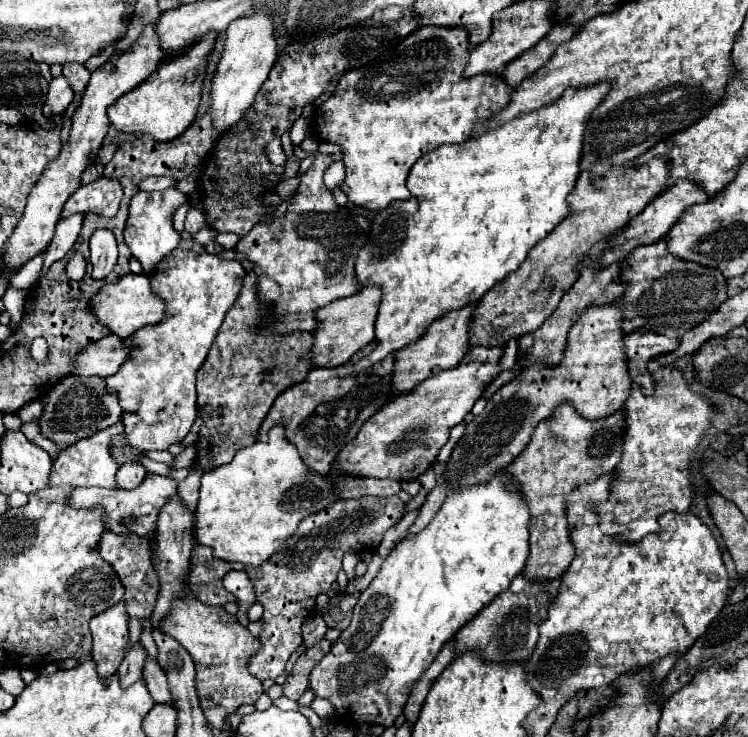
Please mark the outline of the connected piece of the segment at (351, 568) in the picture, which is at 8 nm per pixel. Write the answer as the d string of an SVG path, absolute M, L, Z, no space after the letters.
M347 554L347 556L343 558L343 570L345 570L345 574L347 574L349 582L357 578L357 576L355 576L355 566L357 566L357 562L359 562L359 560L361 560L361 556L359 556L359 554Z

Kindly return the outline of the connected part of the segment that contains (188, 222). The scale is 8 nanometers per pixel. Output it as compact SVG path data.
M191 208L187 212L187 218L185 218L185 230L189 234L197 234L201 228L207 226L207 220L205 220L205 212L197 210L197 208Z

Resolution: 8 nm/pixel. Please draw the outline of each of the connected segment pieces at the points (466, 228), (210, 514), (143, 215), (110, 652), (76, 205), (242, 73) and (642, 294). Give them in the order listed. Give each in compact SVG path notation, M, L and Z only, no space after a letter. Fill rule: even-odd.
M603 80L595 86L567 88L547 106L519 114L497 128L485 130L477 138L467 138L463 144L443 144L413 164L407 178L411 198L395 201L389 208L377 212L373 218L373 238L357 254L355 270L359 282L363 286L369 282L379 284L383 288L383 300L375 322L377 348L359 360L355 370L367 370L389 352L411 344L435 318L449 310L477 302L493 284L517 270L529 250L571 214L567 196L579 176L583 132L593 110L611 90L609 86L609 80Z
M273 426L267 434L267 442L257 440L255 444L241 448L235 458L219 466L211 472L205 472L201 476L201 490L199 490L199 504L195 510L197 522L195 532L197 540L205 546L213 548L213 556L225 560L225 562L241 562L249 566L259 566L265 560L269 560L283 542L297 532L297 526L303 518L307 518L313 512L323 510L331 500L339 500L339 492L335 484L341 478L355 478L347 472L343 472L337 462L331 464L331 470L327 474L319 474L311 470L299 456L297 446L293 446L285 438L285 426Z
M169 188L163 192L137 192L131 200L129 220L125 226L125 244L129 246L131 254L141 262L145 274L153 274L155 266L177 248L179 232L173 228L173 214L175 210L187 202L187 194L179 192L177 188Z
M117 602L109 610L97 614L91 620L91 634L93 634L93 650L91 656L97 662L97 672L101 676L113 674L125 650L129 646L129 628L127 628L127 606L125 602Z
M97 178L87 186L81 186L63 206L61 216L67 218L75 212L93 212L99 216L113 216L117 212L117 198L123 196L119 178Z
M257 10L249 18L239 18L225 30L225 48L221 52L221 60L217 70L211 78L211 92L209 92L209 114L211 122L219 132L229 130L237 124L245 110L253 104L257 90L269 76L269 70L275 62L275 34L273 34L273 20L271 10L263 12Z
M665 238L649 246L637 246L625 260L629 268L623 270L623 276L629 286L621 302L625 310L623 330L627 334L649 328L669 338L681 338L727 300L727 278L723 272L673 256Z

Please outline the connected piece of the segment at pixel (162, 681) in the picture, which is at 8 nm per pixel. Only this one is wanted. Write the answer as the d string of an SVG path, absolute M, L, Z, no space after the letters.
M149 658L149 662L145 662L145 670L143 670L143 678L145 678L145 684L147 684L147 690L149 694L155 698L155 702L159 704L169 704L173 706L175 700L169 692L169 686L167 686L167 678L165 678L165 672L161 670L161 666Z

